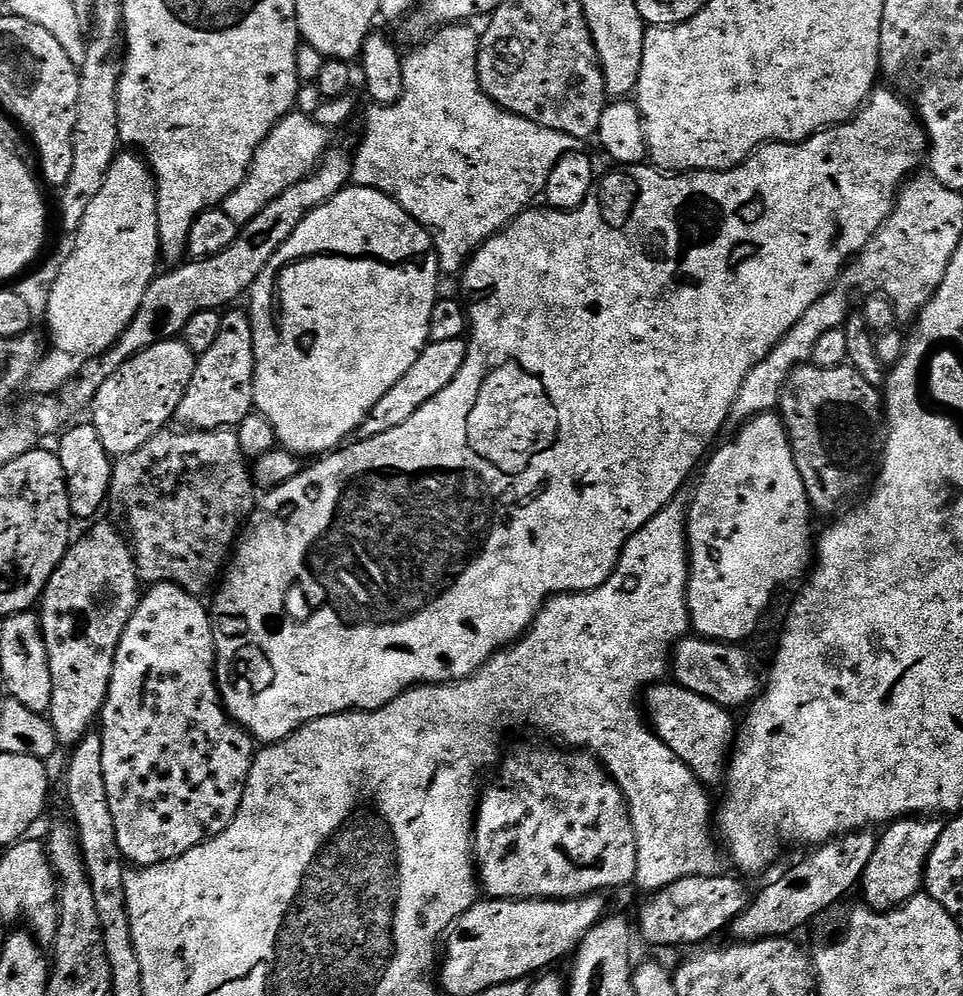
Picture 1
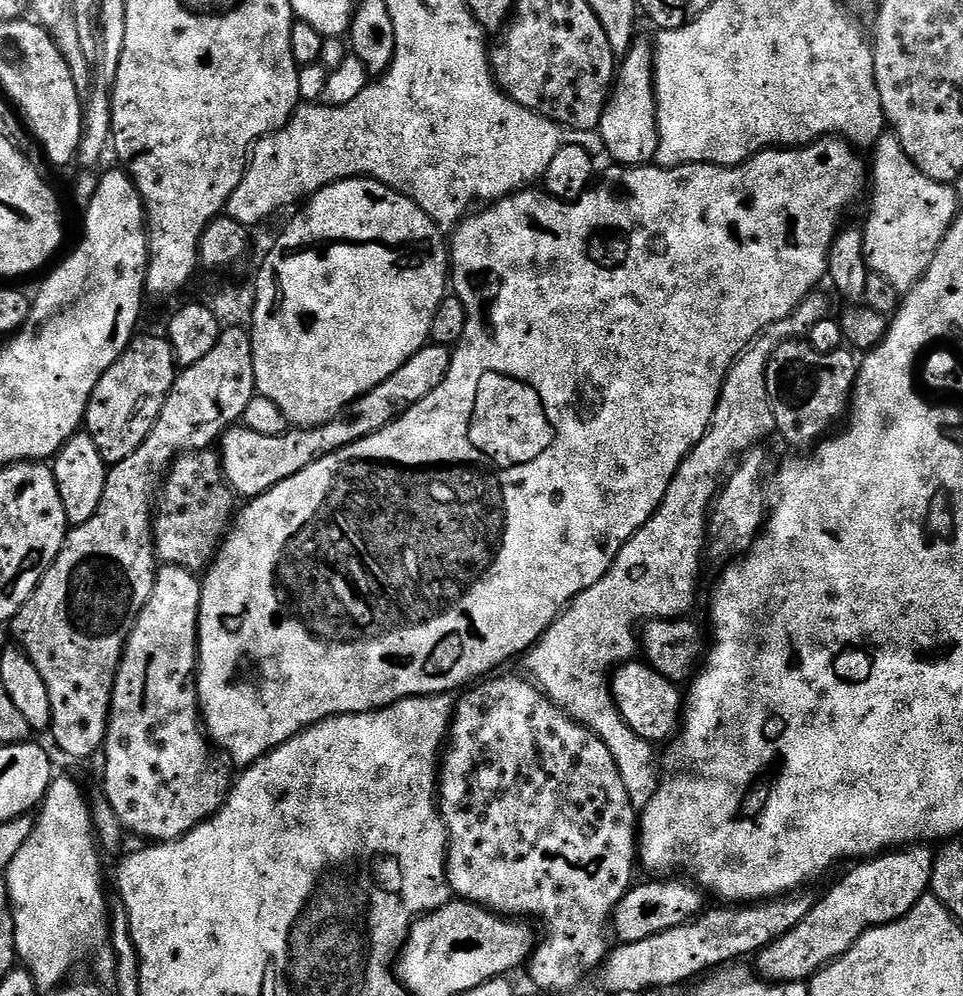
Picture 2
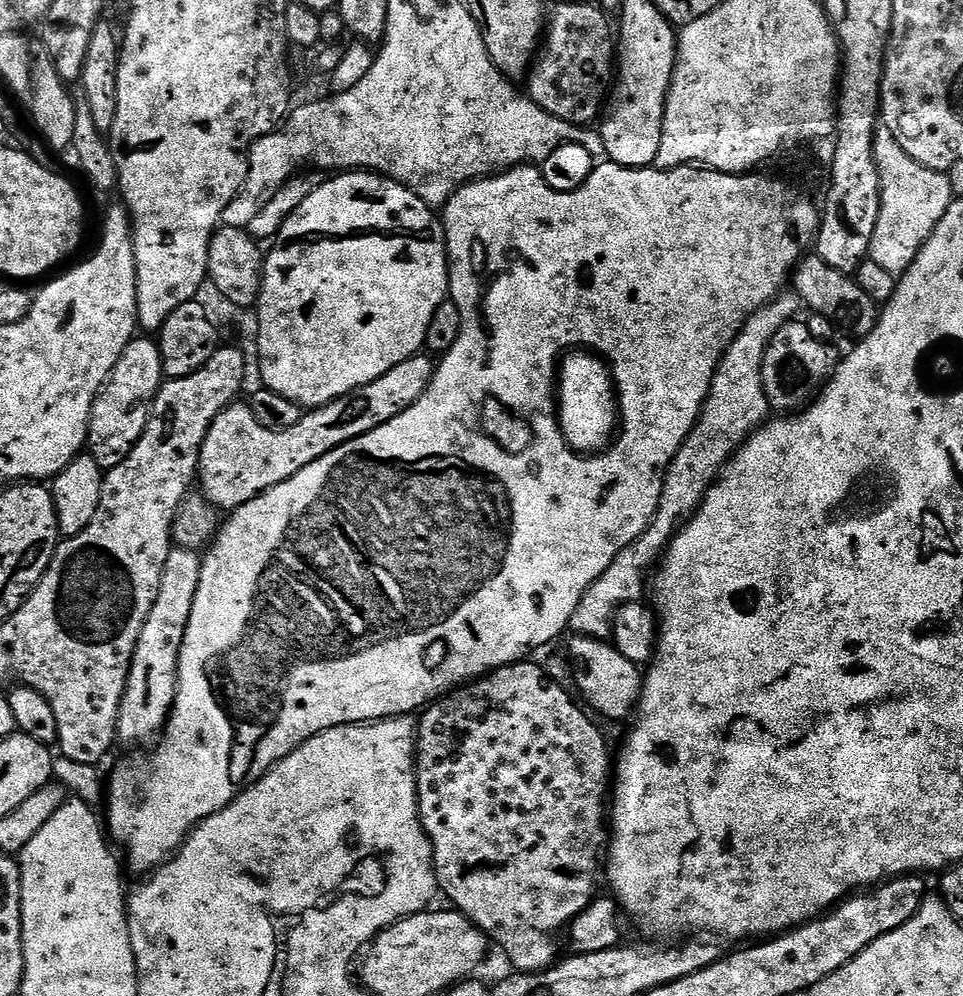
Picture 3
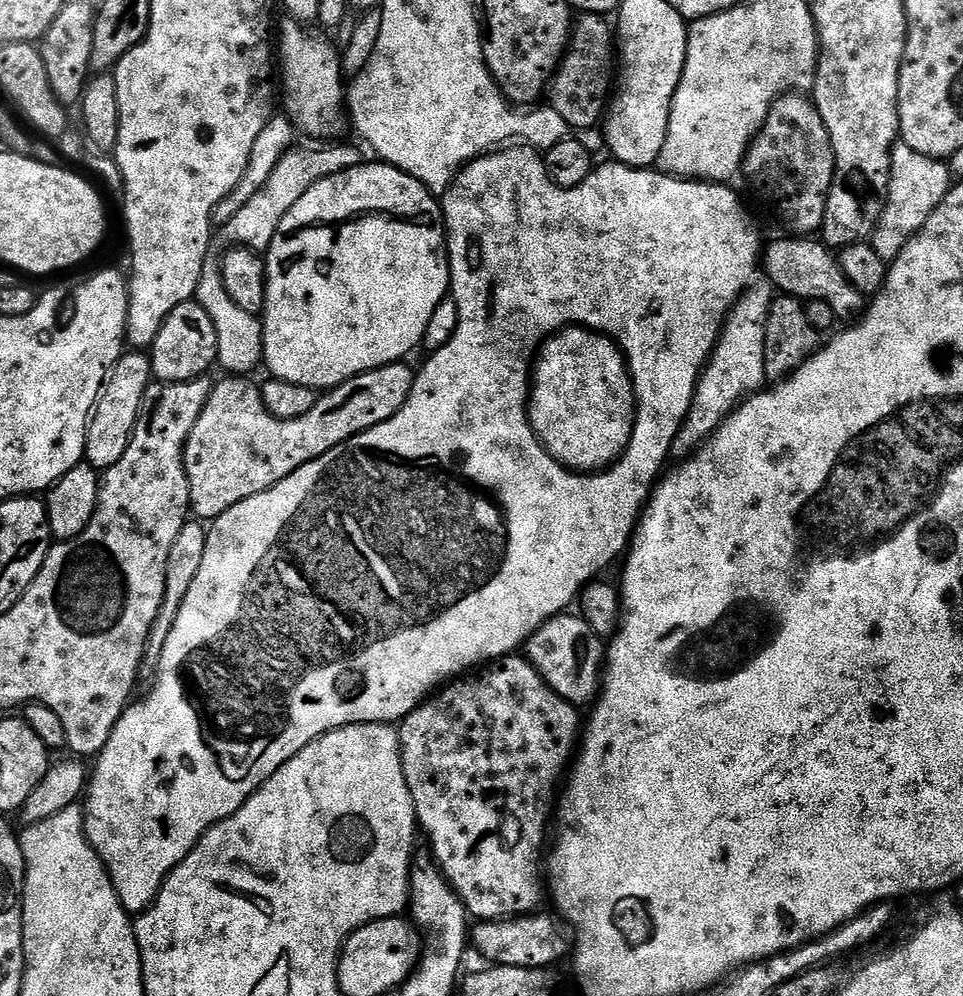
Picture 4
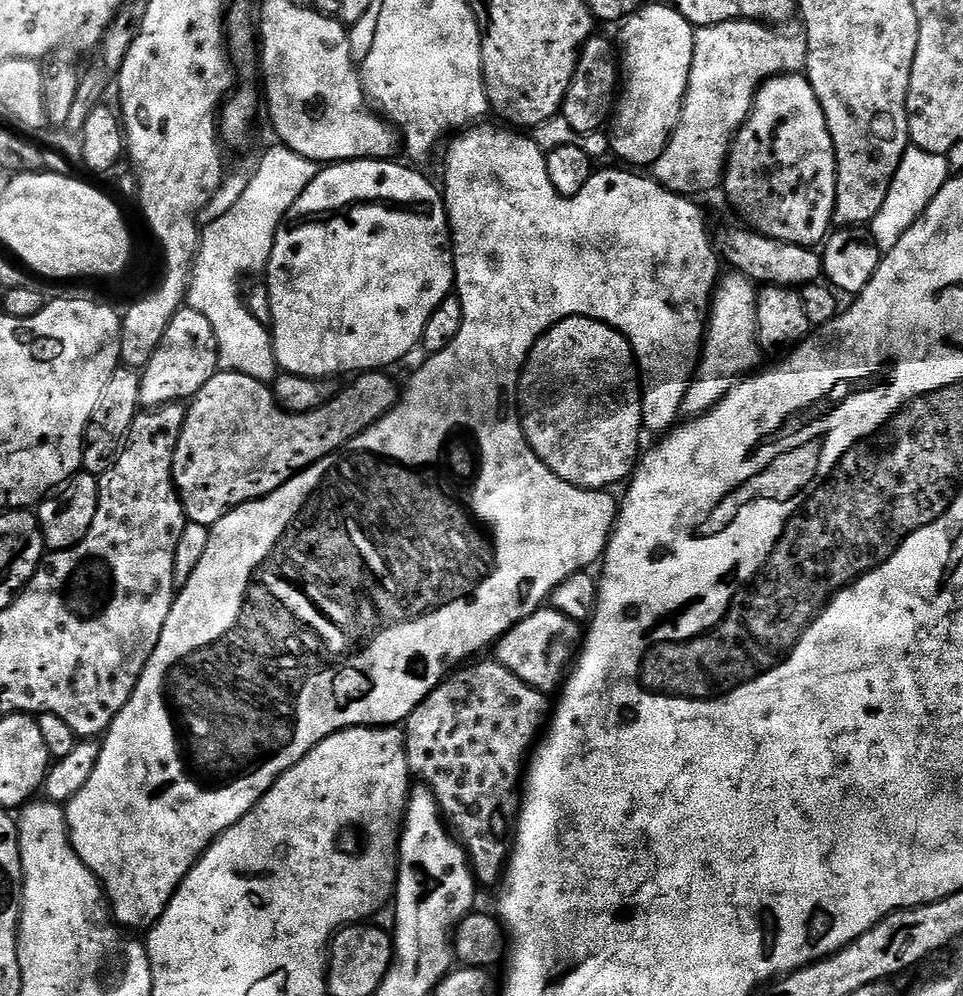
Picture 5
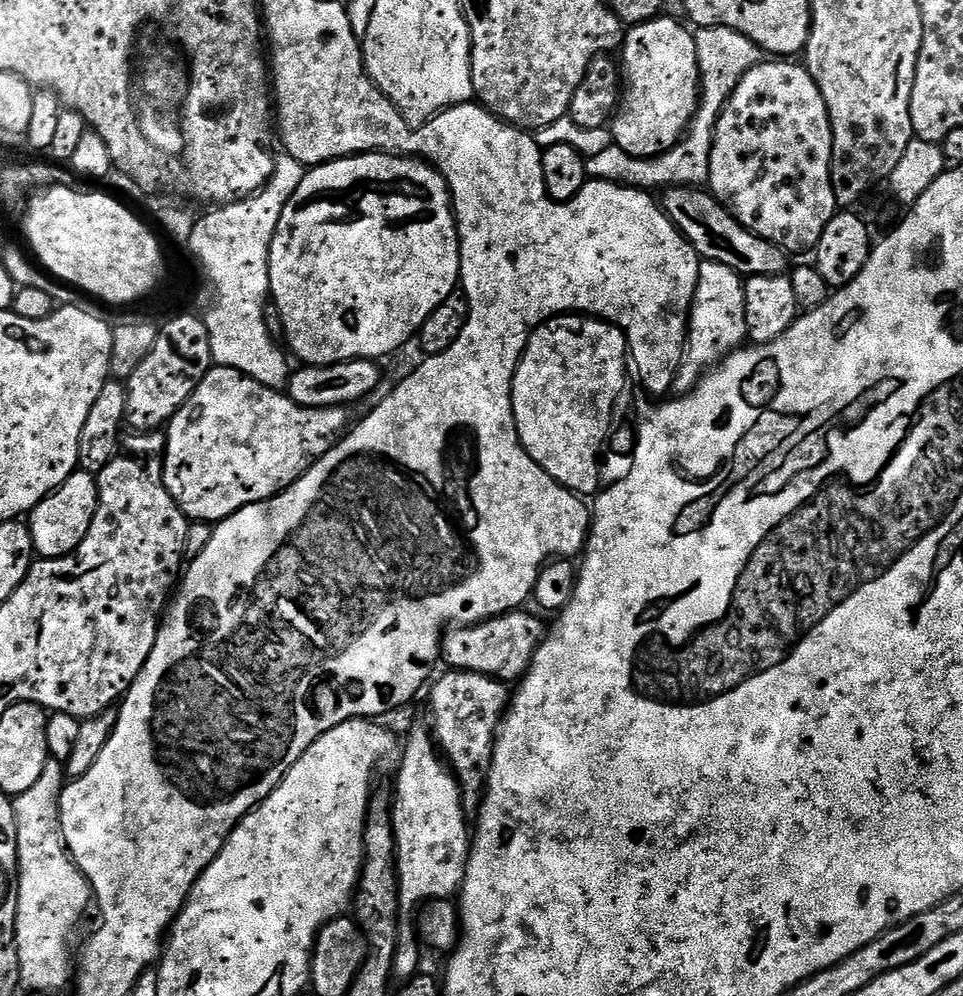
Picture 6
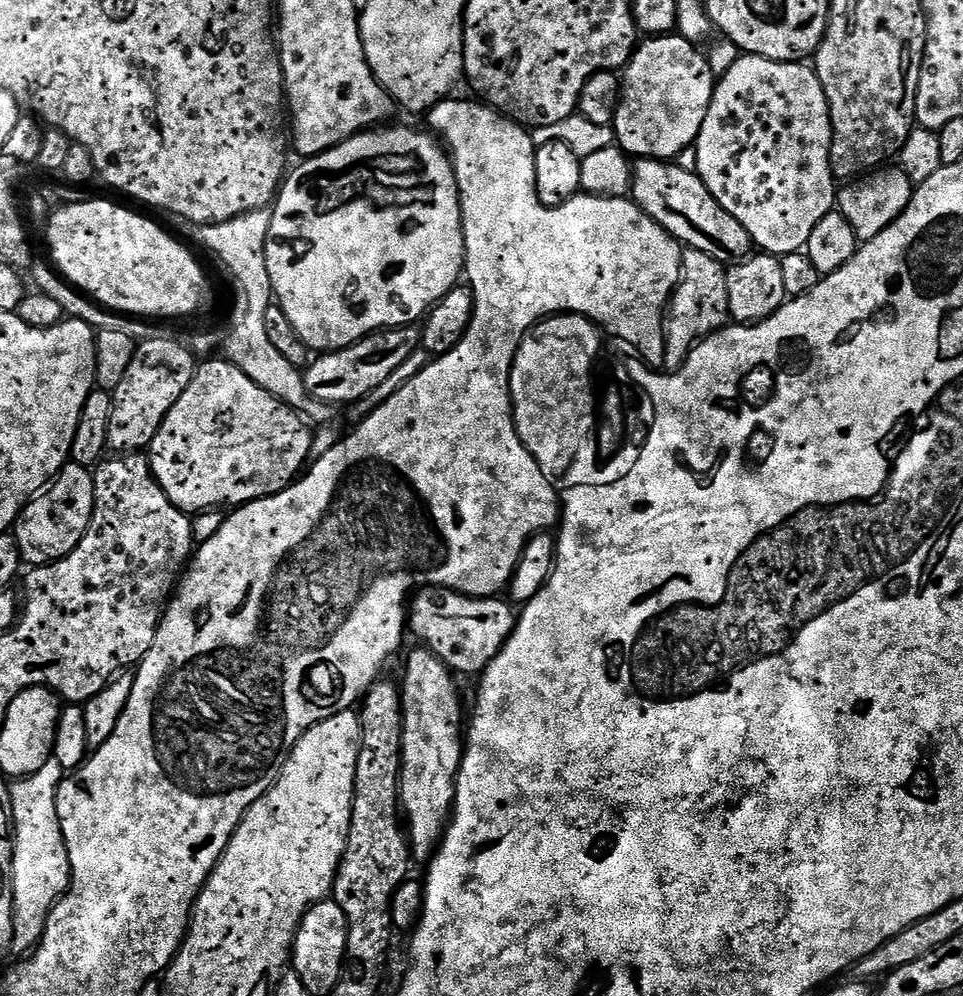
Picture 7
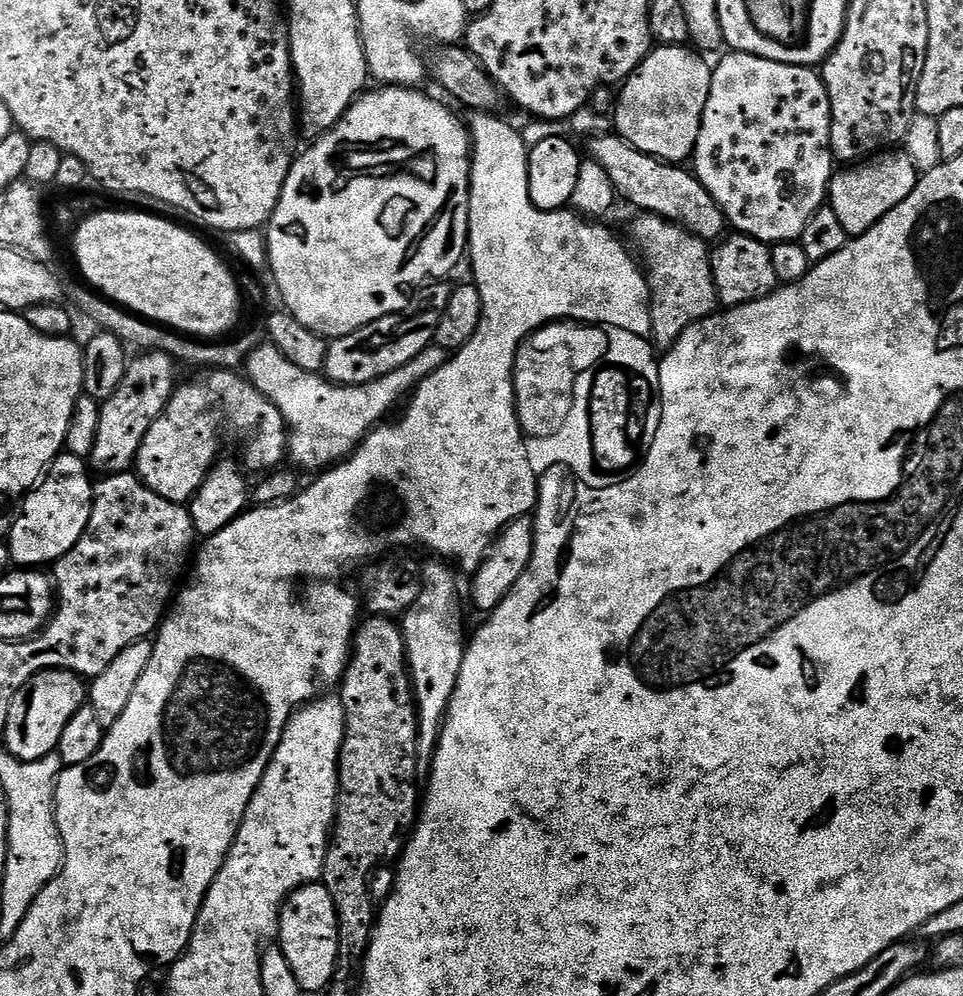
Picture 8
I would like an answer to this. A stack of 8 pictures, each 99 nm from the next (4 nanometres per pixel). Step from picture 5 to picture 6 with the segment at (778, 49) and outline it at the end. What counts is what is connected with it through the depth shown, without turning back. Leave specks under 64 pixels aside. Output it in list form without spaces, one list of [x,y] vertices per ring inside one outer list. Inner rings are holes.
[[[701,28],[695,33],[695,37],[696,53],[700,63],[700,107],[696,109],[696,116],[689,124],[684,139],[668,152],[647,158],[633,158],[615,142],[597,147],[593,151],[596,153],[593,156],[589,155],[584,162],[591,179],[609,180],[615,184],[625,184],[627,188],[645,190],[695,188],[707,185],[710,174],[710,150],[718,118],[741,78],[755,64],[761,63],[762,53],[755,42],[743,36],[741,32],[735,32],[733,28]]]

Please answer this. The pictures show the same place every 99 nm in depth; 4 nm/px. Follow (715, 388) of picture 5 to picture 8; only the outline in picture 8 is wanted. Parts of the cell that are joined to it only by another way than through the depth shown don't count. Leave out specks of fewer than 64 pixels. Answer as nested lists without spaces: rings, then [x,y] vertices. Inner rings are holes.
[[[640,214],[637,217],[632,224],[631,243],[640,247],[639,255],[646,269],[648,288],[652,291],[651,339],[656,340],[660,350],[667,350],[674,346],[674,342],[678,342],[690,325],[717,311],[710,248],[693,232],[688,232],[678,224],[671,224],[660,216]]]

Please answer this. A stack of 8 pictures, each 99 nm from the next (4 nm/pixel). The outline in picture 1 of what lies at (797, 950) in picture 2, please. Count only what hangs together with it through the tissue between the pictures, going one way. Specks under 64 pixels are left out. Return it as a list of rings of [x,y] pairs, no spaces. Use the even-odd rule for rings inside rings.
[[[924,814],[915,818],[893,820],[887,825],[879,833],[874,858],[870,858],[870,866],[866,866],[864,871],[863,903],[878,912],[886,912],[890,908],[899,908],[910,898],[921,895],[926,862],[934,846],[938,846],[938,838],[942,838],[944,826],[943,819],[929,818]]]

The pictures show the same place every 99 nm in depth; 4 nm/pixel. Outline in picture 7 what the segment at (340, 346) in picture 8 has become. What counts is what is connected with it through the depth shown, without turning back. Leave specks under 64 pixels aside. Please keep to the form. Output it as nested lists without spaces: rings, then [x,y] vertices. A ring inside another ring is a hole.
[[[416,326],[371,332],[349,348],[317,355],[303,369],[304,385],[308,395],[322,404],[352,406],[364,396],[370,395],[375,388],[382,386],[382,382],[386,382],[386,378],[390,378],[390,374],[394,374],[394,370],[398,370],[398,366],[402,366],[402,362],[406,362],[406,358],[410,358],[410,354],[420,347],[420,328]]]

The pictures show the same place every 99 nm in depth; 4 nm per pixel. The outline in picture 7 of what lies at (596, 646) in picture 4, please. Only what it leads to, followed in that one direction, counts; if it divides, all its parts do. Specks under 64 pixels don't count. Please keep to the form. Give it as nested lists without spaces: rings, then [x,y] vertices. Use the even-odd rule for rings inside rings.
[[[421,588],[410,600],[411,631],[413,628],[420,639],[417,641],[423,642],[453,673],[483,673],[516,628],[517,609],[507,599],[500,599],[504,598],[466,596],[453,588]]]

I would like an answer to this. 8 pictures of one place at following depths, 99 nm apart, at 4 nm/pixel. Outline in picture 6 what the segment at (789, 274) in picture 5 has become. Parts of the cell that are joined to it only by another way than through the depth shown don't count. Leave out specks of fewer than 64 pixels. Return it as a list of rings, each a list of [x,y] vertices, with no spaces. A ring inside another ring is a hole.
[[[671,187],[663,193],[663,196],[664,211],[704,260],[713,260],[722,266],[730,266],[730,270],[740,273],[744,278],[762,274],[782,276],[789,271],[789,253],[774,242],[766,242],[766,238],[746,230],[746,226],[742,226],[742,222],[735,220],[731,212],[712,195],[711,191],[701,190],[699,187]]]

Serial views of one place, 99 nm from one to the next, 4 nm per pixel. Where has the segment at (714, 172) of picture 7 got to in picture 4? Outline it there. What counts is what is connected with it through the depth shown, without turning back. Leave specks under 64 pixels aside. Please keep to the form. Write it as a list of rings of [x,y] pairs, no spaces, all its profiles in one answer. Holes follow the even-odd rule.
[[[785,94],[772,103],[762,130],[752,139],[752,145],[744,156],[742,176],[748,179],[748,184],[756,191],[757,198],[792,231],[789,233],[804,238],[809,234],[819,233],[820,225],[824,223],[826,198],[830,194],[835,169],[830,134],[822,118],[816,113],[815,103],[804,94]]]

